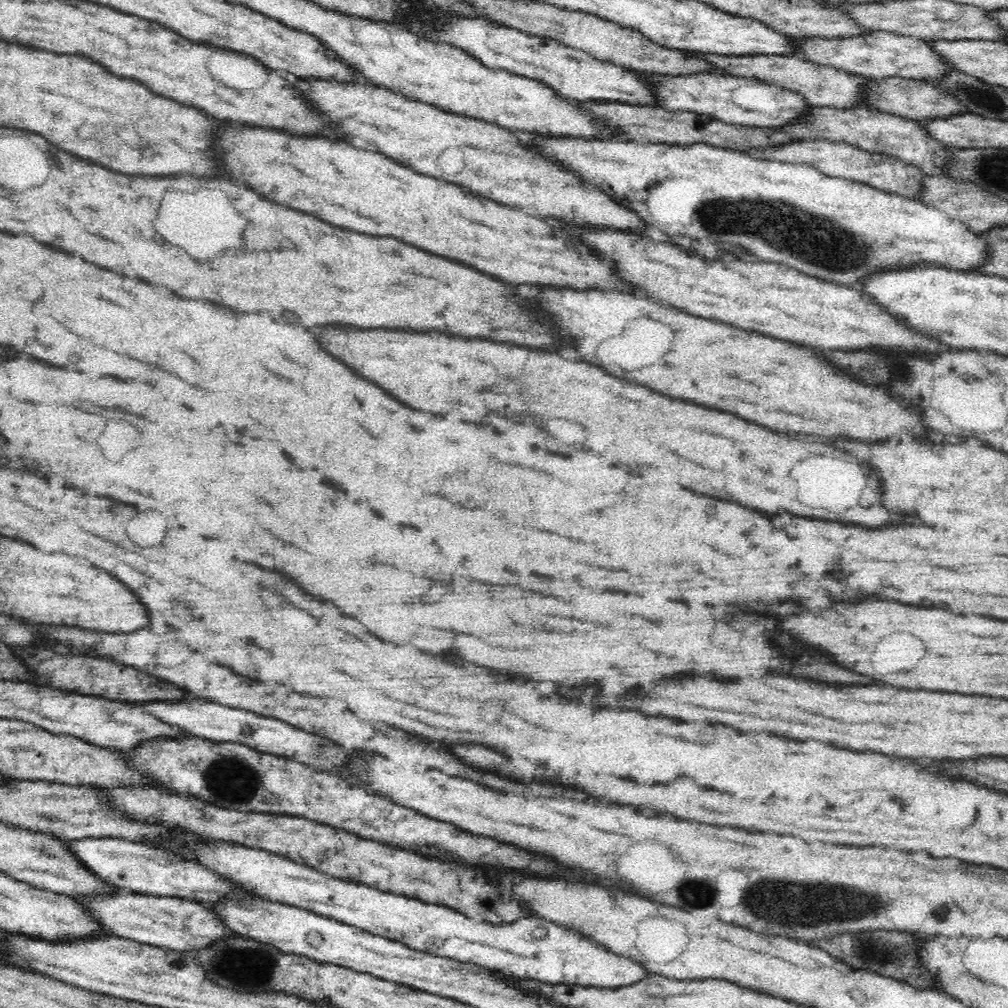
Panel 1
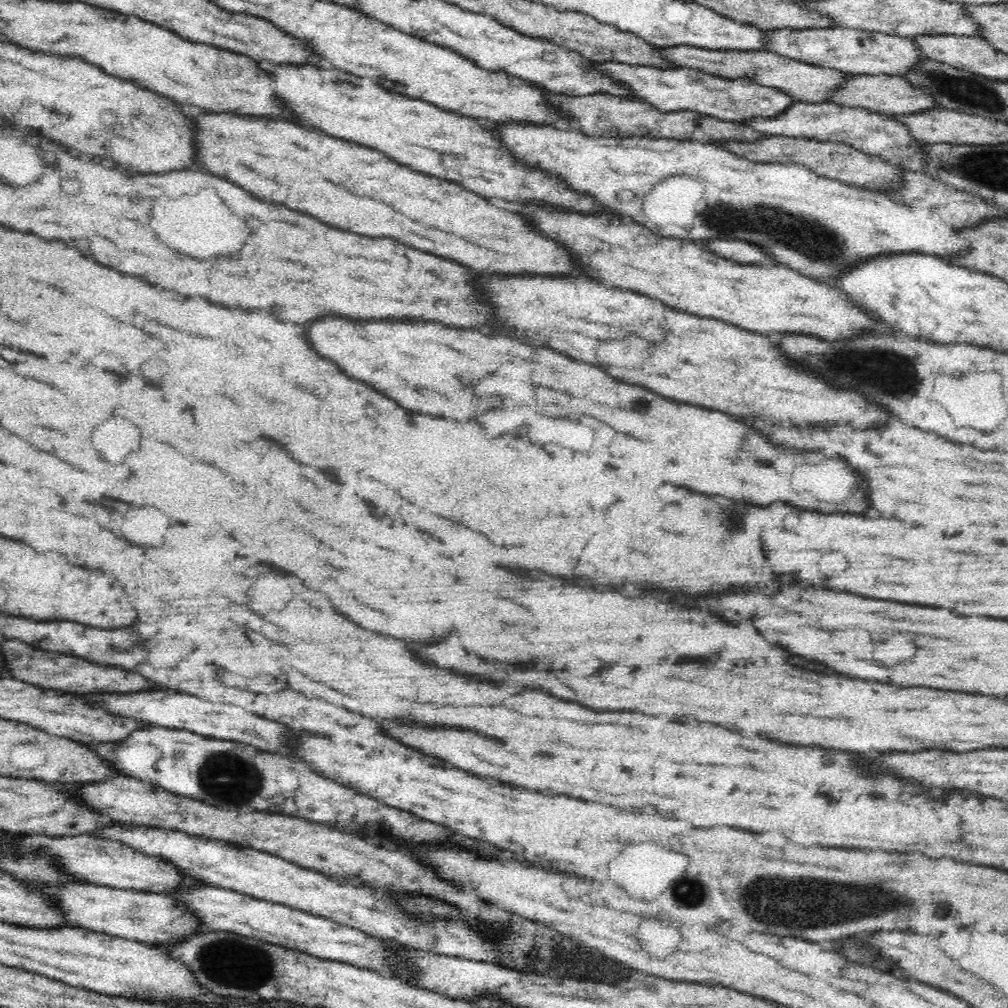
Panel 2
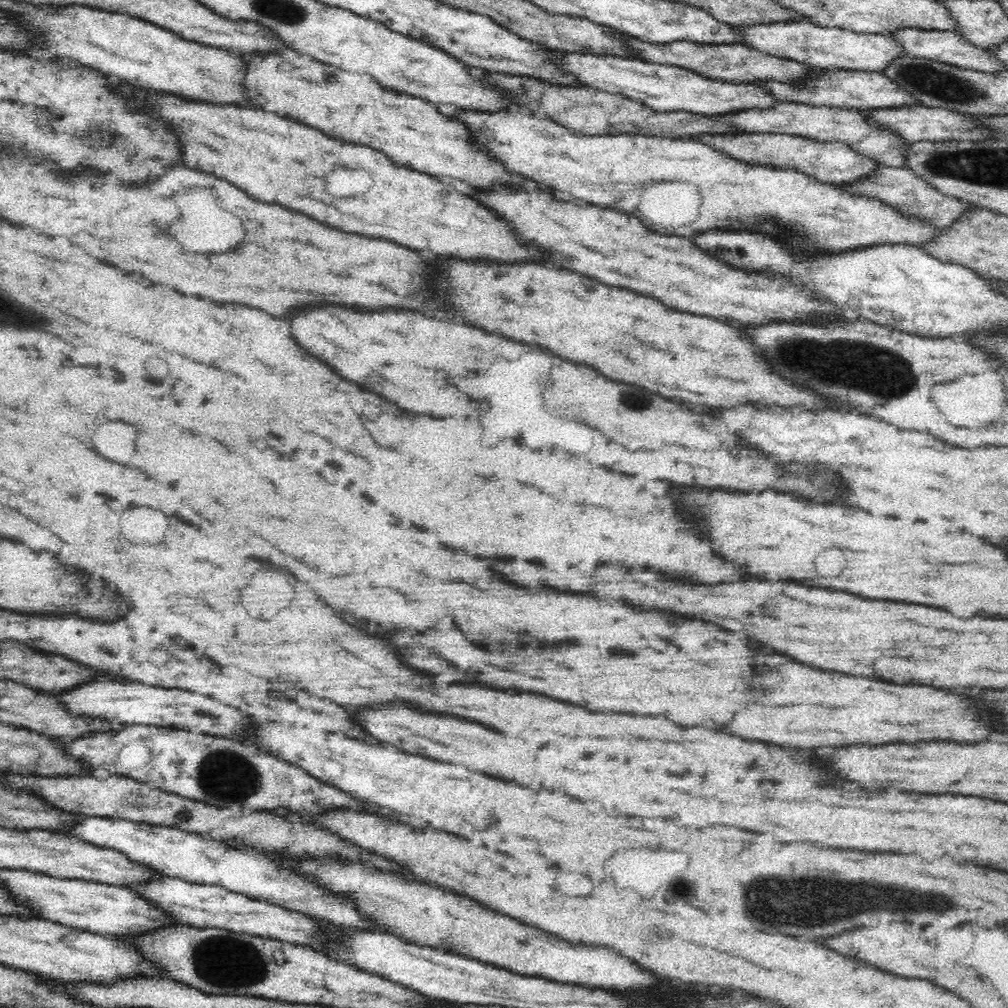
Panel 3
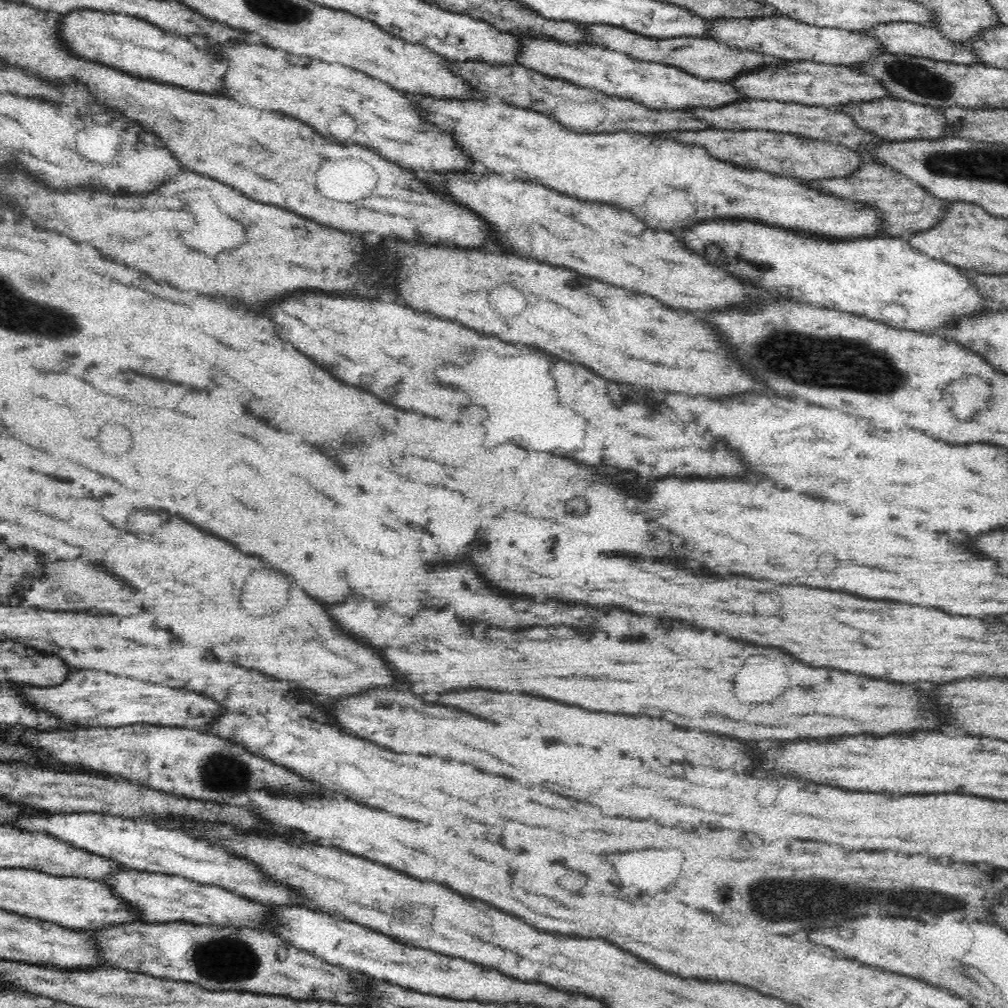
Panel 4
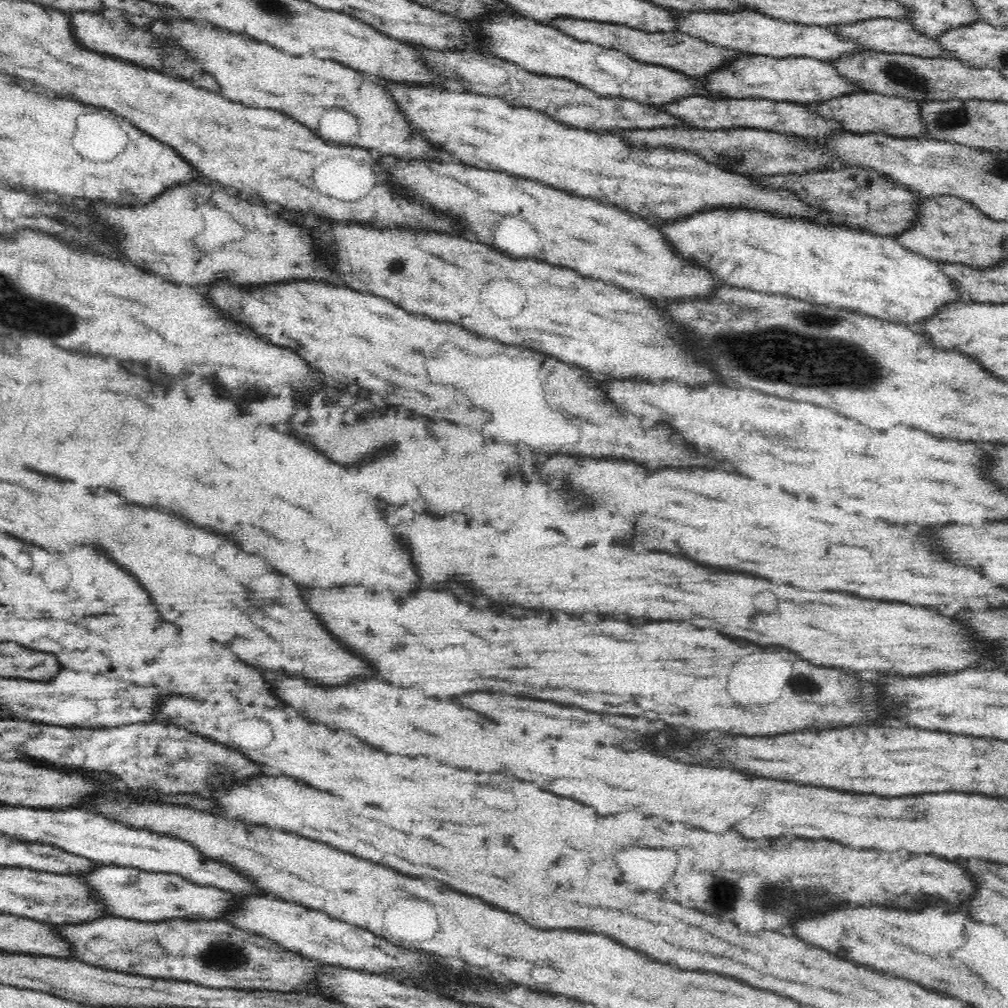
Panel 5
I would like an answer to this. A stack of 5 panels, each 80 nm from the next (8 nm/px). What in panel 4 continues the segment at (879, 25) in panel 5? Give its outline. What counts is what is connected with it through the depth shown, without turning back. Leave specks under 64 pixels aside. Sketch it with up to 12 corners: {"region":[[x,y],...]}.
{"region":[[890,22],[861,34],[888,52],[964,66],[985,65],[939,28]]}

